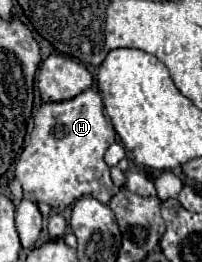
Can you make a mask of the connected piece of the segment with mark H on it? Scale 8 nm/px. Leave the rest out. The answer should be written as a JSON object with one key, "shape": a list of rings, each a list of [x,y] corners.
{"shape":[[[86,89],[70,101],[42,105],[34,115],[34,131],[30,135],[30,143],[24,147],[16,163],[16,179],[24,189],[24,197],[34,203],[48,203],[56,211],[62,211],[64,207],[68,207],[84,195],[90,195],[108,205],[114,197],[114,183],[110,179],[110,167],[104,163],[104,153],[114,141],[116,131],[112,123],[106,119],[102,99],[94,89]]]}

